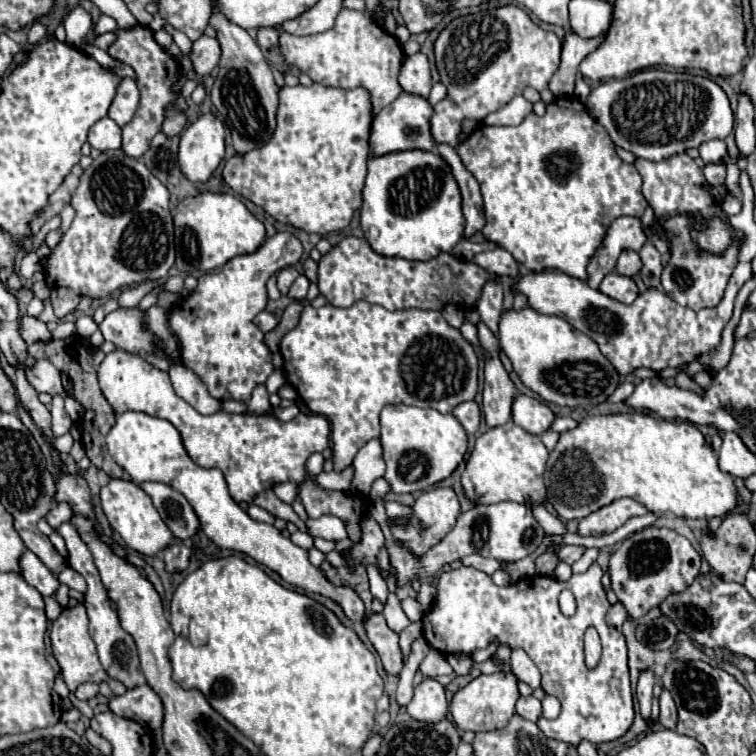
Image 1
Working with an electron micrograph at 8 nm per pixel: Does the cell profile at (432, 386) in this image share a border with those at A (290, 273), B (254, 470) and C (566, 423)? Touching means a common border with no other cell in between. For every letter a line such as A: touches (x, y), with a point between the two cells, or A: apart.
A: apart
B: touches (329, 425)
C: apart

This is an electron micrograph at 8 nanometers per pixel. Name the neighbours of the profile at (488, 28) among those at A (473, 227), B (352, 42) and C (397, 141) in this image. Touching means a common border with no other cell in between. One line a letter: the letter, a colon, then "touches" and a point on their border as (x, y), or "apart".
A: touches (446, 144)
B: apart
C: touches (429, 126)

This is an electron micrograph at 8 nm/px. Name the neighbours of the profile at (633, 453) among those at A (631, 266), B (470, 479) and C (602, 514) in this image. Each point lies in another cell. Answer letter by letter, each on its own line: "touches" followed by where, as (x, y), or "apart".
A: apart
B: touches (543, 476)
C: touches (616, 500)

